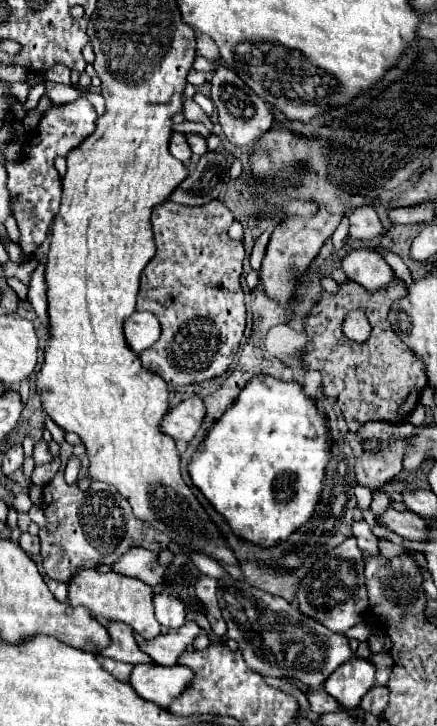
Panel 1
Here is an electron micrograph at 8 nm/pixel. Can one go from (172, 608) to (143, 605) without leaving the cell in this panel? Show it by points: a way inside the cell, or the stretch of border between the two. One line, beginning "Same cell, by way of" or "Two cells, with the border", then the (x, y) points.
Two cells, with the border (156, 589), (153, 598), (155, 616), (163, 630)

